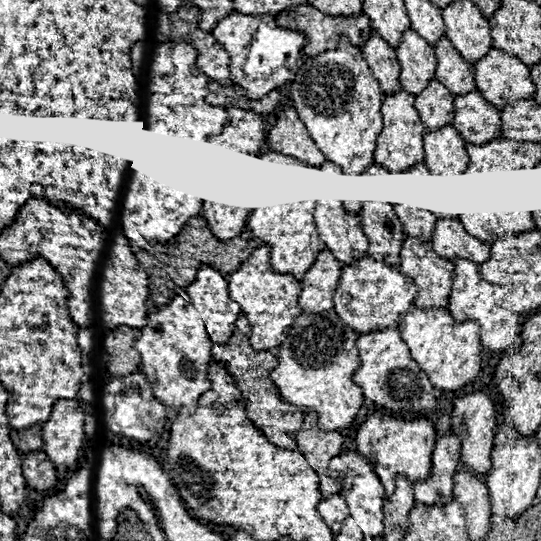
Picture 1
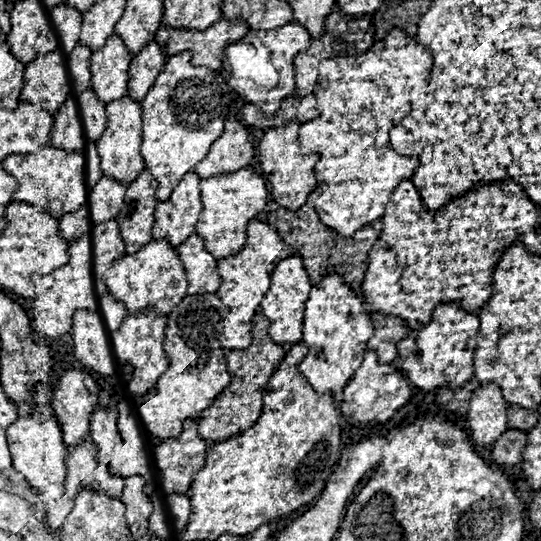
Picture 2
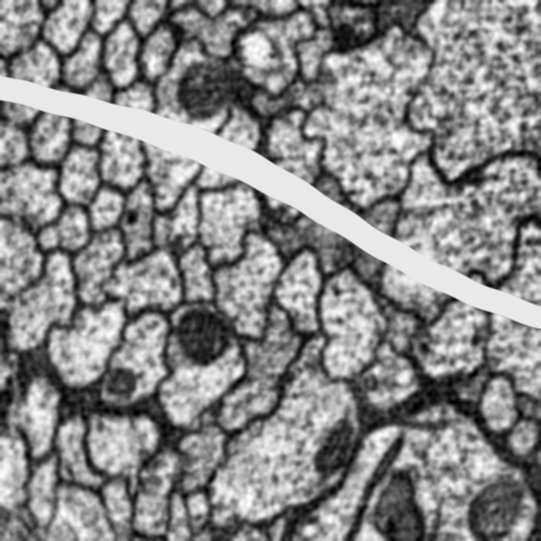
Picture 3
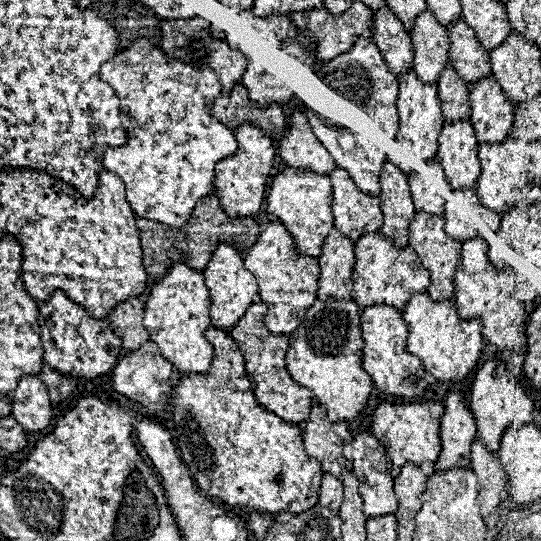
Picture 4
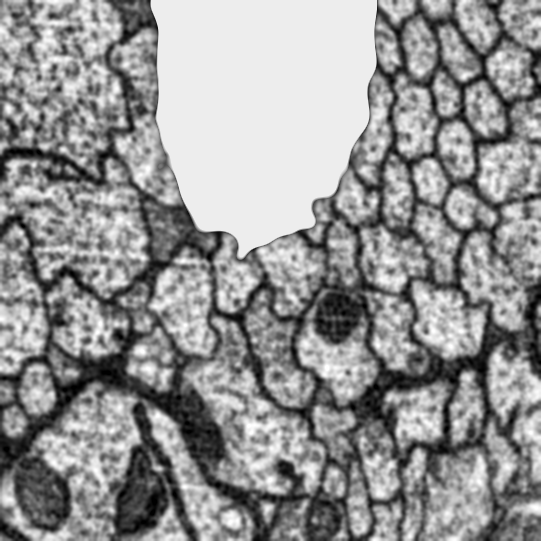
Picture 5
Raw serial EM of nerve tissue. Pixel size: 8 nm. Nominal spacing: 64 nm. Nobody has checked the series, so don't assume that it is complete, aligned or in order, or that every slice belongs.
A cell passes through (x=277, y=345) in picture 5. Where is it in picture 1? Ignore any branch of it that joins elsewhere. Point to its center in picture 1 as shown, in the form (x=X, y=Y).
(x=250, y=368)

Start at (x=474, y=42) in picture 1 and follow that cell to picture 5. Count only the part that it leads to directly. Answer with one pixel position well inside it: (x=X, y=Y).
(x=478, y=23)

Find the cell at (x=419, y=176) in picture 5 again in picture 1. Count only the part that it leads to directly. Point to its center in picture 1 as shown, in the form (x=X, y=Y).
(x=419, y=221)

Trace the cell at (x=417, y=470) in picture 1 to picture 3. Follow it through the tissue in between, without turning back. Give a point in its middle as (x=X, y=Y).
(x=118, y=446)

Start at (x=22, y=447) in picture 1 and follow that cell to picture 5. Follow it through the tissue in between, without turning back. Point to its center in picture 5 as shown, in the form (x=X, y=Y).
(x=4, y=392)

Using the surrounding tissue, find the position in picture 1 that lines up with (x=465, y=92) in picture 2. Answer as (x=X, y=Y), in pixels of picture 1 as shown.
(x=92, y=80)

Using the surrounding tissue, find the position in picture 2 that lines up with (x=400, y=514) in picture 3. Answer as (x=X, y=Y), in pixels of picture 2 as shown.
(x=382, y=524)

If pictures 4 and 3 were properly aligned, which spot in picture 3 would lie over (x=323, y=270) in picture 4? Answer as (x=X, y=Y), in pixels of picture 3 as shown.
(x=208, y=272)

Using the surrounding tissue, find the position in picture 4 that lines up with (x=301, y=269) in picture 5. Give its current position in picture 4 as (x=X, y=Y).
(x=295, y=277)

